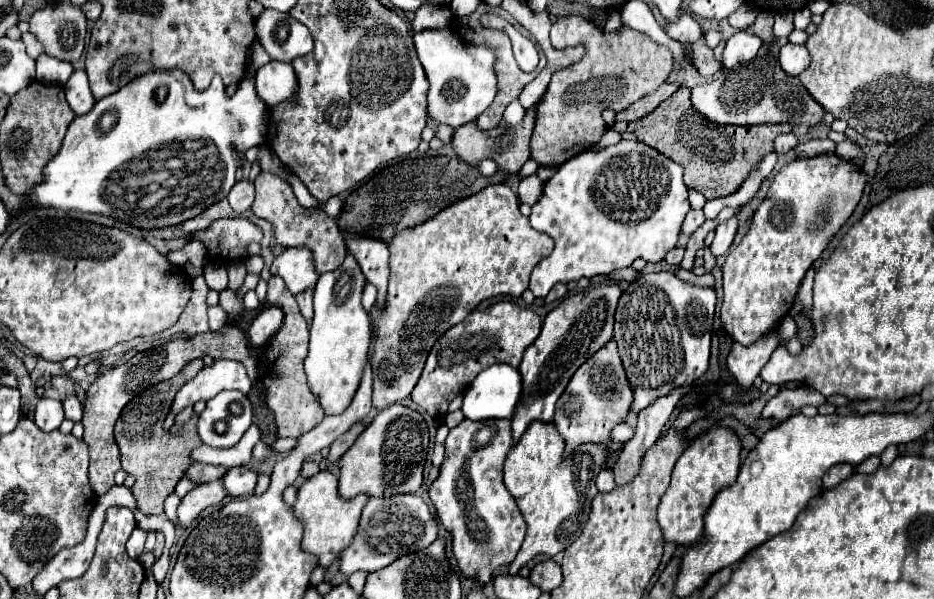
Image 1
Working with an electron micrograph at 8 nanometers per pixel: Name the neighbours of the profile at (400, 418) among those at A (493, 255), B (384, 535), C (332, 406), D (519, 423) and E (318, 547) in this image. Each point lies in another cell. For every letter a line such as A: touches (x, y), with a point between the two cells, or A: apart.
A: touches (390, 405)
B: touches (392, 495)
C: apart
D: apart
E: touches (345, 497)

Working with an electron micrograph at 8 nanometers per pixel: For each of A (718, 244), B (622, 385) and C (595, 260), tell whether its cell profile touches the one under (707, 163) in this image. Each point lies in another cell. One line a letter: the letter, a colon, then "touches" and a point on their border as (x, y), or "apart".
A: apart
B: apart
C: touches (673, 161)

